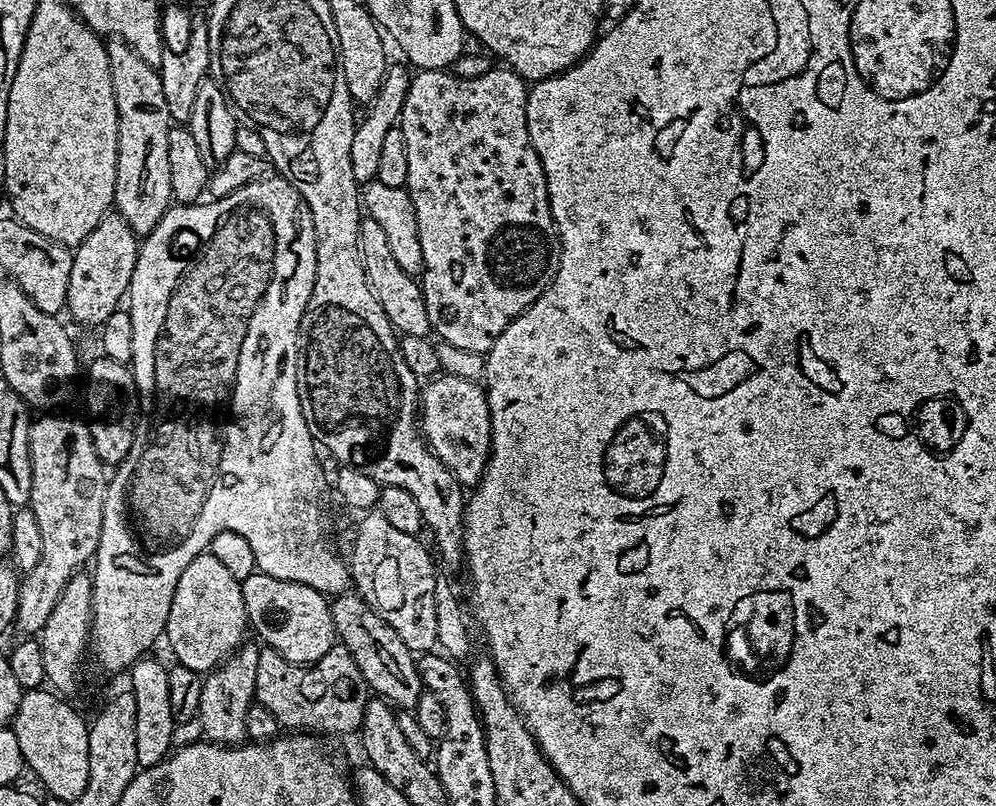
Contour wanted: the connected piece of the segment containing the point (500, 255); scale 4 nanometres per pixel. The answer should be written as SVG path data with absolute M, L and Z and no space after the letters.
M492 66L488 73L480 77L462 77L455 71L438 68L420 70L411 77L409 89L406 90L406 104L401 108L398 126L402 130L402 135L406 137L406 158L412 163L406 187L414 202L414 214L418 214L418 238L422 238L422 258L424 259L422 273L424 292L420 289L421 281L415 276L406 274L406 270L398 266L394 253L390 251L382 226L378 226L378 222L367 218L360 221L360 257L362 266L366 270L368 285L378 298L378 306L386 310L386 318L400 336L428 336L433 328L440 335L439 339L443 343L462 346L462 350L474 350L487 354L502 334L502 330L506 330L506 326L510 326L514 318L521 316L550 287L552 280L556 277L556 271L560 265L558 233L548 201L548 183L544 167L534 150L526 126L528 90L529 85L525 77L507 66Z

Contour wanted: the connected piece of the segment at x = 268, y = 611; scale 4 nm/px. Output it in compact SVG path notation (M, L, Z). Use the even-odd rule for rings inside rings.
M259 570L243 580L240 589L251 631L256 631L259 639L282 658L295 664L313 664L337 643L332 605L323 592L298 582L270 578Z

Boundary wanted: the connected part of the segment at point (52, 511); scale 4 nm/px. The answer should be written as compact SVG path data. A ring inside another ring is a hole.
M44 416L41 420L39 418L33 419L32 429L30 430L30 458L32 459L32 485L30 486L28 504L32 509L34 518L38 518L38 527L42 529L42 562L38 562L38 566L34 566L34 570L23 573L22 579L19 581L20 589L18 590L18 606L16 607L14 628L15 631L20 631L20 634L36 634L39 633L42 626L46 626L46 618L50 618L50 610L54 610L54 602L58 602L66 582L70 582L70 578L77 570L85 567L84 563L87 560L89 563L95 557L98 550L98 538L102 538L102 506L106 498L106 468L105 465L100 463L98 454L94 450L92 435L83 419L75 420L72 416Z

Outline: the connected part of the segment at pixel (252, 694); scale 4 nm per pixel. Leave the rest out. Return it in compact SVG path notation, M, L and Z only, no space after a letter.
M245 642L226 657L225 660L203 677L202 698L198 717L202 722L204 736L211 743L225 746L239 746L245 743L246 714L256 700L256 679L258 678L258 654L261 645Z

